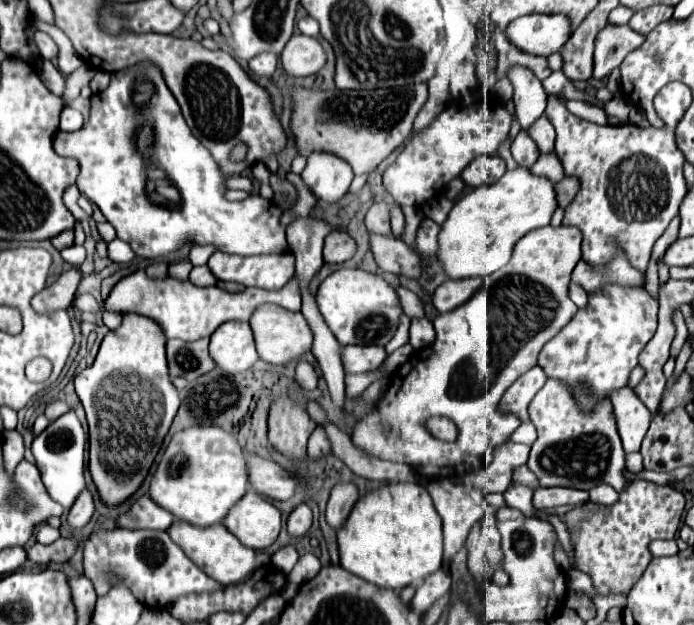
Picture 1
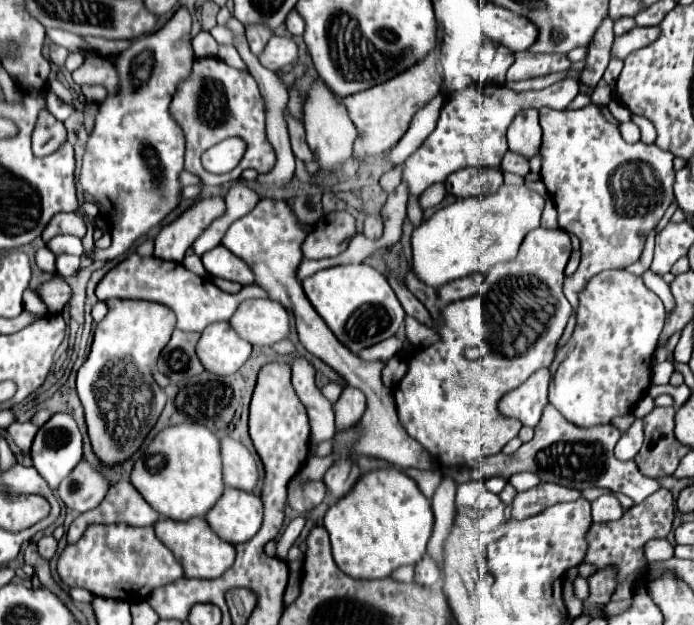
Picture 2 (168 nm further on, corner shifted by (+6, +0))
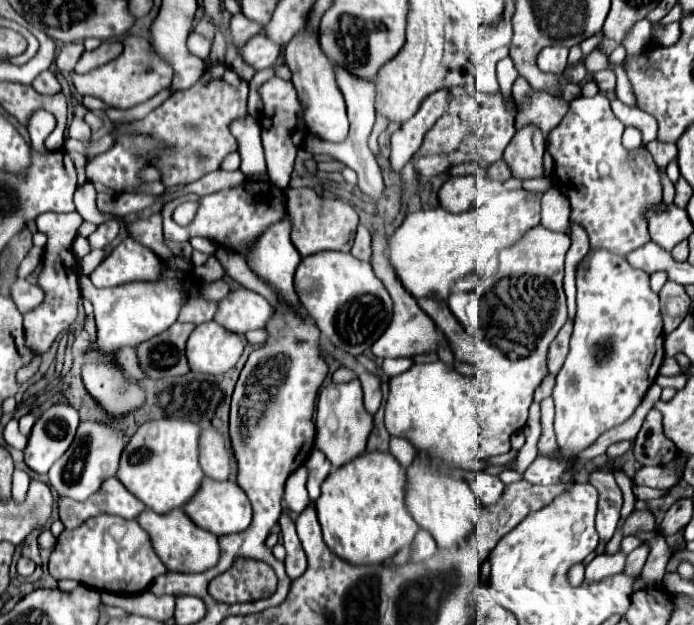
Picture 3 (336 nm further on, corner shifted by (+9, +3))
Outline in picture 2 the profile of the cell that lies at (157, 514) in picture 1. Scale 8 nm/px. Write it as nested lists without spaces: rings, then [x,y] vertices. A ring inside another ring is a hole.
[[[122,479],[110,487],[106,499],[96,509],[80,513],[72,521],[66,533],[66,539],[68,543],[76,543],[86,531],[86,527],[96,525],[96,523],[104,523],[104,525],[128,523],[128,525],[144,527],[144,525],[154,525],[158,517],[160,515],[144,501],[144,497],[132,487],[132,483]]]

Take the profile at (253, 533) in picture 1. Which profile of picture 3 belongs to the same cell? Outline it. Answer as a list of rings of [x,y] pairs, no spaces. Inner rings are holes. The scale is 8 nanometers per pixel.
[[[205,478],[199,492],[195,494],[195,498],[185,506],[185,514],[199,524],[199,528],[205,528],[217,536],[225,536],[225,534],[237,534],[243,532],[249,524],[251,524],[251,502],[247,498],[247,494],[233,482],[215,482],[211,478]]]

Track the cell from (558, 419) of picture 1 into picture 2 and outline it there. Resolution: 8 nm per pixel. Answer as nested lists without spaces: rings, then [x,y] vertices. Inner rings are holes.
[[[546,405],[540,423],[534,427],[532,441],[524,443],[514,455],[492,455],[482,459],[478,469],[486,475],[486,479],[496,475],[510,479],[514,473],[534,471],[542,481],[566,485],[578,491],[584,491],[588,487],[604,487],[612,493],[624,493],[636,503],[640,503],[658,489],[658,481],[642,475],[634,459],[620,461],[614,457],[614,445],[620,435],[622,433],[618,427],[602,425],[590,427],[588,439],[582,439],[582,429],[568,423],[552,405]]]

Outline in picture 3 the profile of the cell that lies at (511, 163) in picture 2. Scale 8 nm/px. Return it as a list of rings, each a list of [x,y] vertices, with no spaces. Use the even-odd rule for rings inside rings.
[[[499,160],[499,162],[495,162],[495,164],[489,166],[487,176],[491,180],[495,180],[495,182],[505,182],[505,180],[511,178],[511,168],[507,168],[507,164],[503,164],[503,160]]]

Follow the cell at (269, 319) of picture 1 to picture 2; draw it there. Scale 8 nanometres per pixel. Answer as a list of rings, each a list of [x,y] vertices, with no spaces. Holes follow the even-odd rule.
[[[250,299],[238,305],[236,313],[230,317],[230,325],[252,345],[270,347],[272,343],[288,337],[290,315],[278,301]]]

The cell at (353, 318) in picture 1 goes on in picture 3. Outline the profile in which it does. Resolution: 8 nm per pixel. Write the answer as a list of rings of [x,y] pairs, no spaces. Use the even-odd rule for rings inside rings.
[[[317,252],[317,256],[303,258],[295,272],[295,292],[303,308],[307,308],[309,318],[321,330],[321,334],[351,356],[361,356],[367,348],[371,348],[375,340],[379,340],[379,336],[387,330],[387,324],[393,318],[391,296],[385,290],[383,282],[373,274],[371,264],[361,262],[355,256],[345,252]]]

